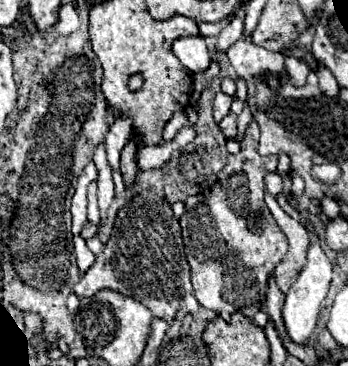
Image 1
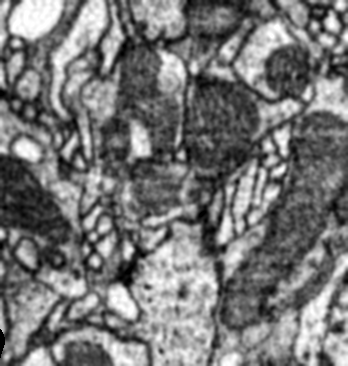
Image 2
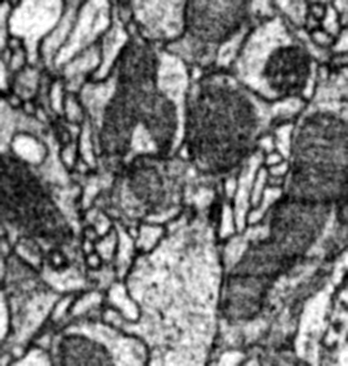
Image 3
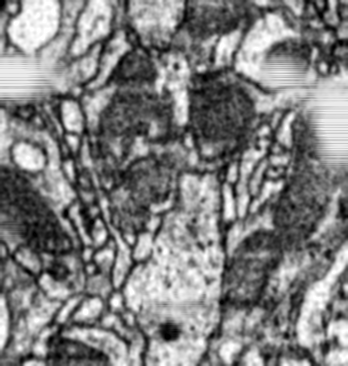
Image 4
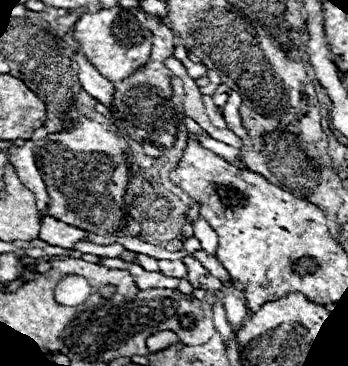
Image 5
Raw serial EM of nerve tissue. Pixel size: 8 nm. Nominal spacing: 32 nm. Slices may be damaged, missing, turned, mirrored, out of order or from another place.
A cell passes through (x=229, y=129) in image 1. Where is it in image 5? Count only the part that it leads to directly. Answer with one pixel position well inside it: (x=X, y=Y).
(x=173, y=268)

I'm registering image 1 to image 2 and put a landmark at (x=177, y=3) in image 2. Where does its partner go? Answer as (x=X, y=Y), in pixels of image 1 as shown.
(x=221, y=357)

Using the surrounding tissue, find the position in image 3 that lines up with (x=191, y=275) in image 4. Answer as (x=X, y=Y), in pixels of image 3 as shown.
(x=190, y=284)

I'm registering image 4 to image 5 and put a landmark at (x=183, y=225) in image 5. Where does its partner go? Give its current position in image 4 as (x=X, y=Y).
(x=141, y=221)

